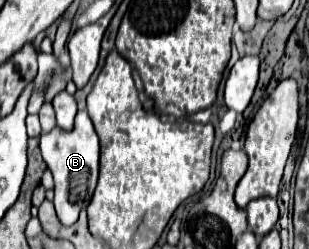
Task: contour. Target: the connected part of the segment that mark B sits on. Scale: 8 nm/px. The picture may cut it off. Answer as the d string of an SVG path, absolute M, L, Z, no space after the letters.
M78 111L72 131L64 131L60 127L54 127L50 133L42 135L40 137L40 151L42 151L44 163L48 165L48 169L54 175L54 183L56 183L54 207L56 207L58 219L64 225L72 225L78 219L80 209L92 199L92 193L94 193L94 187L98 181L100 147L98 147L98 135L88 113Z

